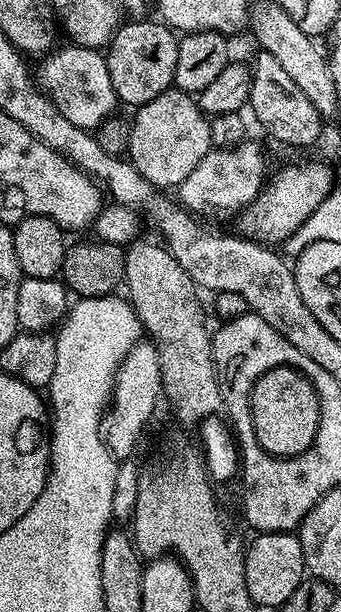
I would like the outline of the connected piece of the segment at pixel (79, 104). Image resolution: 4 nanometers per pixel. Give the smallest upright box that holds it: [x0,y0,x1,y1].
[38,45,118,130]

